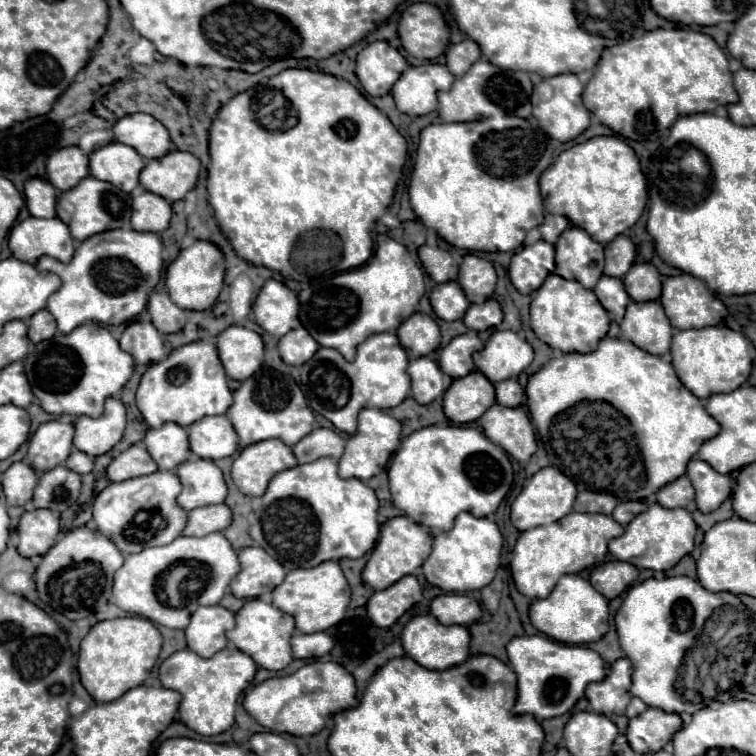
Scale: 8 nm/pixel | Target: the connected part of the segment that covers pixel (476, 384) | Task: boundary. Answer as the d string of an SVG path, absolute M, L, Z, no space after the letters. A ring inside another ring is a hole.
M478 371L454 379L444 395L444 413L452 423L470 423L496 403L494 385Z

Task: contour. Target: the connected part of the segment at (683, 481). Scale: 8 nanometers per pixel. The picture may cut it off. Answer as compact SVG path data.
M678 477L676 481L672 481L670 485L662 487L656 493L656 501L666 509L686 507L692 499L694 499L694 487L688 477Z

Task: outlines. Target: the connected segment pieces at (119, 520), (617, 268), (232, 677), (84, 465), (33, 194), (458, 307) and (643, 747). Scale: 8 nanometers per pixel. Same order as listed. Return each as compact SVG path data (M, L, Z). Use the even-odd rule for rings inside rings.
M156 471L128 481L110 483L94 501L94 521L98 531L110 537L110 541L114 541L122 553L140 553L146 547L174 541L174 537L182 535L188 521L188 513L176 503L180 489L182 483L172 471Z
M618 235L612 243L606 245L606 267L604 275L624 277L632 267L636 257L636 247L626 235Z
M234 645L224 647L210 659L202 659L194 651L184 649L170 655L160 665L160 681L164 687L182 693L182 703L178 709L180 721L194 729L196 733L210 737L234 725L238 697L252 683L256 669L258 669L256 663Z
M72 451L72 455L66 459L64 465L66 465L68 469L74 469L74 471L80 473L80 475L86 475L86 473L92 471L92 467L94 467L94 459L92 459L90 455L82 453L82 451Z
M32 177L24 185L26 205L32 217L54 217L58 191L43 177Z
M448 281L448 283L440 283L432 289L430 295L430 303L434 313L444 319L444 321L456 321L462 319L466 309L468 309L468 299L462 293L462 287L456 281Z
M646 709L642 715L632 717L626 729L626 737L630 747L644 755L660 751L674 733L682 727L682 719L676 713L666 713L662 709ZM644 741L644 743L638 743Z

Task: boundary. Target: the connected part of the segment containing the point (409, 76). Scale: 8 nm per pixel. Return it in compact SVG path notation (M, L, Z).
M428 63L420 67L408 67L406 73L394 83L392 97L396 107L410 115L426 115L438 107L436 93L450 89L454 75L440 63Z

